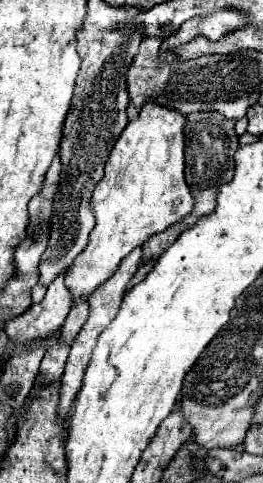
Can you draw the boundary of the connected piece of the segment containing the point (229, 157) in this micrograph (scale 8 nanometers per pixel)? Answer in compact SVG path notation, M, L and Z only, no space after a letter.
M191 113L187 115L187 125L185 125L185 179L187 185L191 187L191 193L195 197L193 211L177 221L173 227L167 227L163 233L153 235L153 239L147 239L143 245L143 261L145 259L157 259L187 227L191 227L201 215L207 215L215 207L215 195L217 187L227 183L233 177L233 155L239 149L237 135L233 131L235 121L225 119L219 113Z

